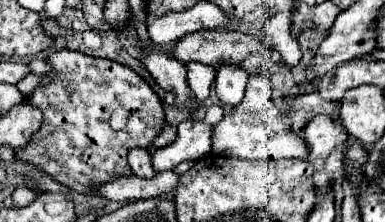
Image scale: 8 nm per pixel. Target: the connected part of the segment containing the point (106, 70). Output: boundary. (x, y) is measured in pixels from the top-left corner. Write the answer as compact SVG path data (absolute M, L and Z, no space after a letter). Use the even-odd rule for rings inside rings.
M54 50L46 62L54 68L46 74L50 80L34 88L26 98L34 108L46 110L44 122L38 132L32 134L28 146L16 150L16 156L84 194L88 194L94 184L132 174L126 160L128 150L150 148L166 126L164 106L158 94L134 70L114 60L92 58L76 50ZM116 108L128 110L128 122L122 130L110 126Z

